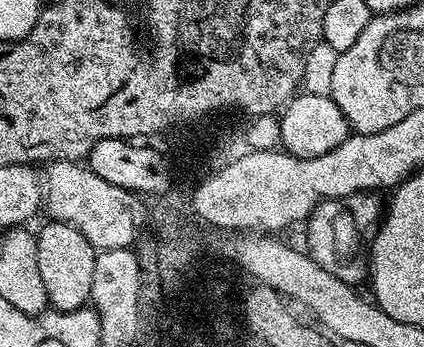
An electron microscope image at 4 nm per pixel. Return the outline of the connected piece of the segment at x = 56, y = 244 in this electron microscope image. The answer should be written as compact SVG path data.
M46 222L40 234L35 235L36 259L38 273L42 276L42 284L48 293L51 309L66 311L87 307L92 297L94 260L98 251L78 228L64 222Z

